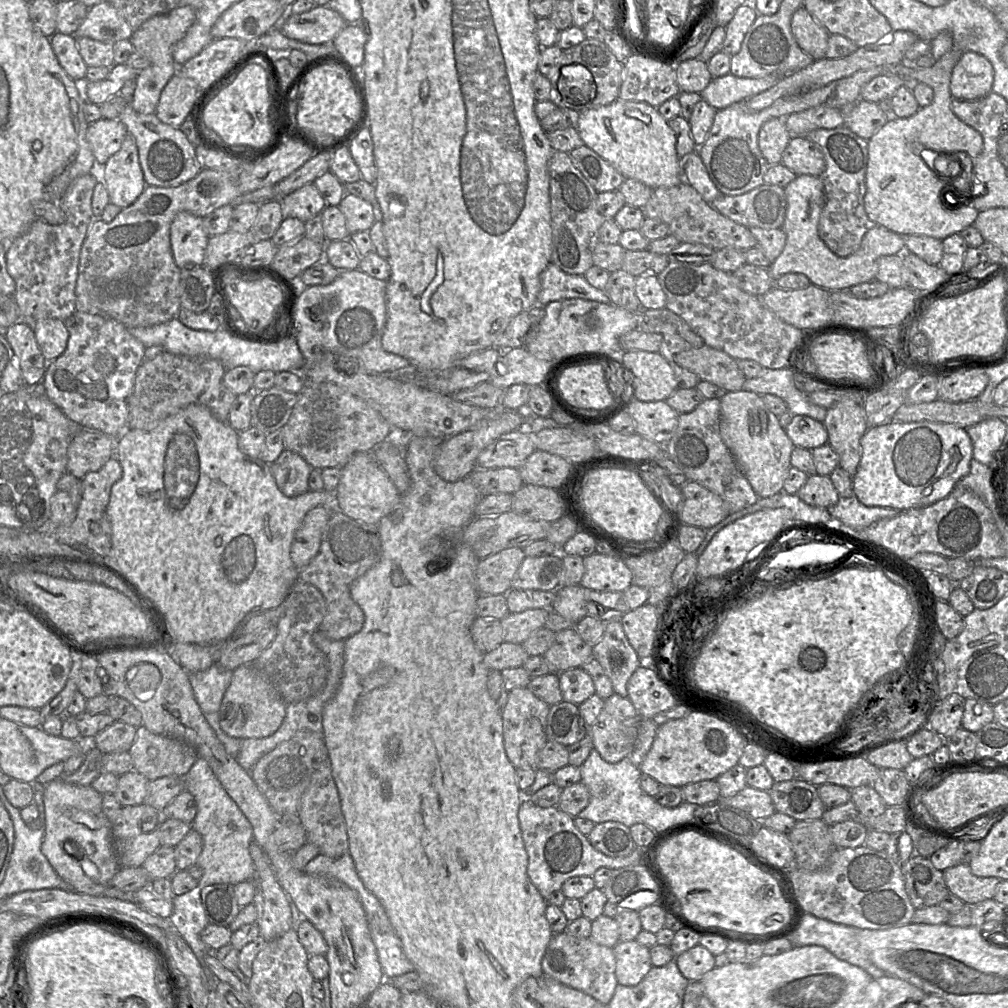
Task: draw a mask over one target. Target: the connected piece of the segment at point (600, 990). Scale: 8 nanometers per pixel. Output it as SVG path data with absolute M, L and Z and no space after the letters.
M567 932L553 934L541 963L543 975L580 990L604 1005L610 1002L618 984L615 977L615 965L613 948L599 945L590 937L577 938Z

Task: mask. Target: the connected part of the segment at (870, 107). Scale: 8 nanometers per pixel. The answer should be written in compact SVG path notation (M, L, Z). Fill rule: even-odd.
M860 99L847 111L844 125L868 141L887 121L878 103Z

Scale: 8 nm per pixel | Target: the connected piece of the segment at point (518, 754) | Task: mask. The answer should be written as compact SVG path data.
M526 687L509 691L507 704L501 713L503 742L507 757L516 769L535 769L536 757L548 741L546 725L550 707Z

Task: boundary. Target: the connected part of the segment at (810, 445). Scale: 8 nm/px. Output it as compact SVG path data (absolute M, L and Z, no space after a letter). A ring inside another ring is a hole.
M794 415L785 431L795 447L811 451L828 444L828 433L824 424L806 415Z

